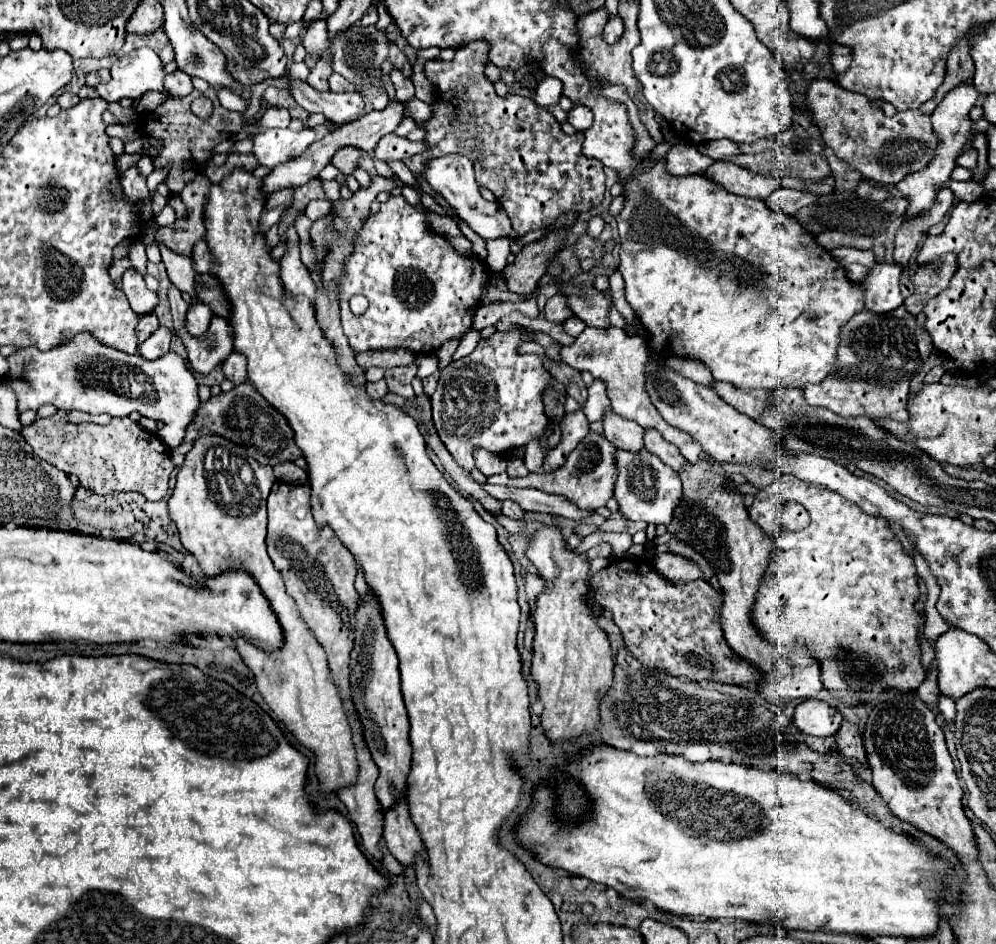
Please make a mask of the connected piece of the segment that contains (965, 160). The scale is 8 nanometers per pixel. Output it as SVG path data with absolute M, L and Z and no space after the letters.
M969 149L969 151L961 153L957 157L957 165L965 167L965 169L975 169L975 165L977 165L977 151L975 149Z

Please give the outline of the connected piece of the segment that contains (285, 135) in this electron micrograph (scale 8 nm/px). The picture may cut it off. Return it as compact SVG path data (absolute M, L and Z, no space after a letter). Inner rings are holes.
M267 129L255 135L253 153L259 163L268 168L297 159L315 141L313 129L303 129L299 133L291 129Z

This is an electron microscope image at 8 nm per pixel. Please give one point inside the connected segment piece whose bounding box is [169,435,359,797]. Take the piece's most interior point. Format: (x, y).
(218, 505)

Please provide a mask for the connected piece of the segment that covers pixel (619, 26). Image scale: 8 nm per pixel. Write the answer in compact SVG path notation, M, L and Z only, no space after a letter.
M619 15L615 17L609 17L607 19L607 25L605 25L605 31L603 31L603 37L607 43L617 43L623 35L623 21Z

